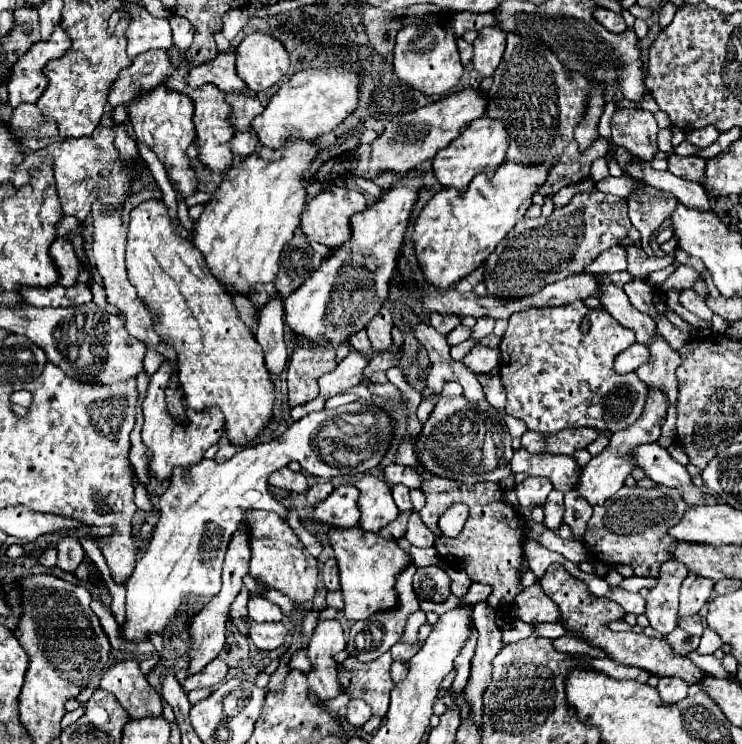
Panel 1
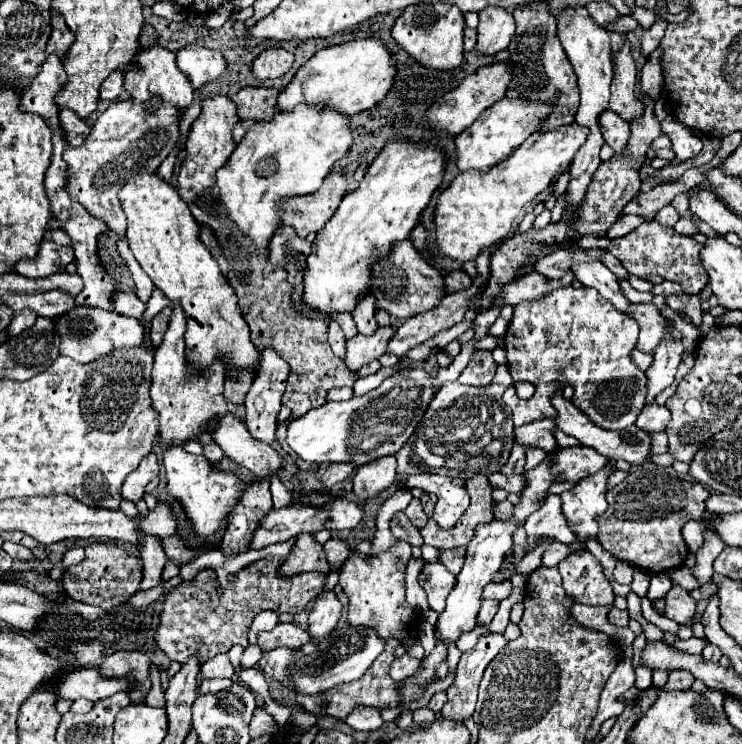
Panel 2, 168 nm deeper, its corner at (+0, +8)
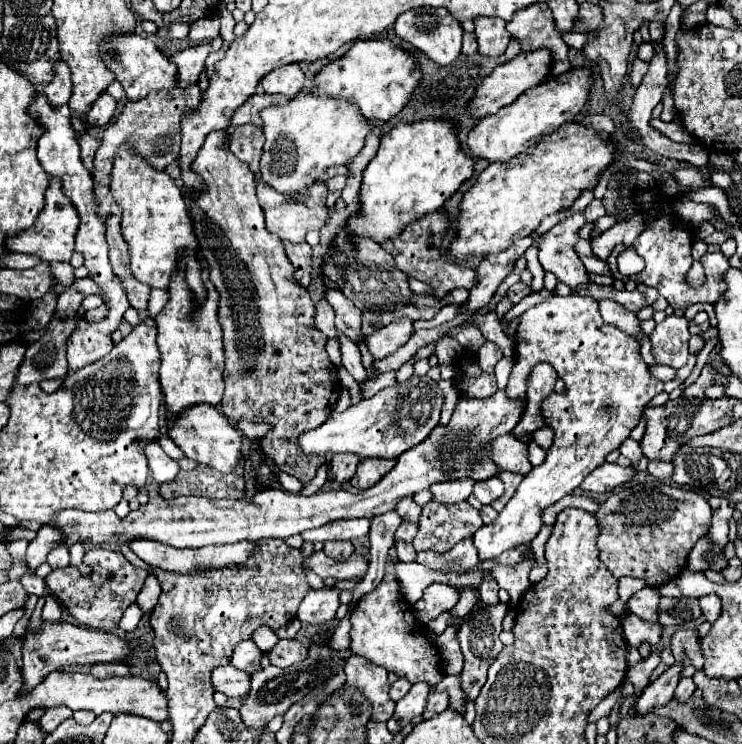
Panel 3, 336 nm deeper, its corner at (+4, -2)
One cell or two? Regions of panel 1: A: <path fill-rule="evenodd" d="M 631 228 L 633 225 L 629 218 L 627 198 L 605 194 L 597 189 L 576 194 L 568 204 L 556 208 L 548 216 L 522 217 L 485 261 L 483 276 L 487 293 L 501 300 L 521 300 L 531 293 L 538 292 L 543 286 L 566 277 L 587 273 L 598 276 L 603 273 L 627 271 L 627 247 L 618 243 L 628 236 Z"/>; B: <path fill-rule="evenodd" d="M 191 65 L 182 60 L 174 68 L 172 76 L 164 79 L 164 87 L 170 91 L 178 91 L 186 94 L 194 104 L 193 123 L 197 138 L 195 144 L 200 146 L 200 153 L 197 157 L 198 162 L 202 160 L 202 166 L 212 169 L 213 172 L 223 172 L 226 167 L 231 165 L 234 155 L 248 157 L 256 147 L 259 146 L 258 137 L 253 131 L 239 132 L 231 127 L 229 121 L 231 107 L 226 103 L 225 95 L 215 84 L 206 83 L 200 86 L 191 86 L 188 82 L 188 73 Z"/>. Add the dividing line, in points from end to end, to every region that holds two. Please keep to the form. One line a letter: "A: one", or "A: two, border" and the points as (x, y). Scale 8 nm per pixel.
A: two, border (617, 245), (602, 251), (585, 268), (586, 273)
B: two, border (235, 131), (228, 142), (228, 147), (235, 154)

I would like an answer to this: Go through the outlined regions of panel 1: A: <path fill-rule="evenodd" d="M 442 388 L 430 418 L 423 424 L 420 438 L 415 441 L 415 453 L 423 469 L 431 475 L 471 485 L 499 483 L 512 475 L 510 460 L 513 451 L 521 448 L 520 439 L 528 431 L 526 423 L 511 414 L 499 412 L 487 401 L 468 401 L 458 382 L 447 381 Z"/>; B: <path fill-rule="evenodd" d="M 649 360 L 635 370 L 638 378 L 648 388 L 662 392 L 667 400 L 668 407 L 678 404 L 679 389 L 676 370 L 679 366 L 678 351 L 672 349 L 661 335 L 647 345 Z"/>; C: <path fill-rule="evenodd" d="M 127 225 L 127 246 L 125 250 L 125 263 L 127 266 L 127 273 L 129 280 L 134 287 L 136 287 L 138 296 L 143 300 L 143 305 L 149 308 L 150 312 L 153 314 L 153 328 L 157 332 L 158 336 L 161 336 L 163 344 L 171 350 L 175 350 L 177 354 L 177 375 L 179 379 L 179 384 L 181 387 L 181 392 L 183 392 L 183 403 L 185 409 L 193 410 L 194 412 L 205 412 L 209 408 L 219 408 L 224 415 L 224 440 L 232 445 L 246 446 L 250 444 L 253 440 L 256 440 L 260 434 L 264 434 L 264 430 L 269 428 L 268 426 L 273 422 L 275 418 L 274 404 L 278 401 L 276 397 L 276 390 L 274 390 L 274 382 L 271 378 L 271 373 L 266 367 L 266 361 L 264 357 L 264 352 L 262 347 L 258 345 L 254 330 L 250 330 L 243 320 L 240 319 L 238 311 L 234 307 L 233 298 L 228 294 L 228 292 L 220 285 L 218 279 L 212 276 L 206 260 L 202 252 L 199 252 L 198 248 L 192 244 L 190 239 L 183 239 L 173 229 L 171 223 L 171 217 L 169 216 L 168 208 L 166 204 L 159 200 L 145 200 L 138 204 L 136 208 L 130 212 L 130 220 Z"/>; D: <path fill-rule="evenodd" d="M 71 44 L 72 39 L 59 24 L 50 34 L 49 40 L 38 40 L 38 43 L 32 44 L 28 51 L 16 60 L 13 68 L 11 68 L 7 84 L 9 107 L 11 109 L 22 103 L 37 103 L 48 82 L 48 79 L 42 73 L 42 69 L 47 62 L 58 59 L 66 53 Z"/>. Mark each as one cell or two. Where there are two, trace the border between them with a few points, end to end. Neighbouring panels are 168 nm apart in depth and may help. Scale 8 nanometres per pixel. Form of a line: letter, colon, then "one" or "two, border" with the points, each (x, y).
A: two, border (505, 413), (504, 421), (511, 436), (513, 450)
B: one
C: one
D: one

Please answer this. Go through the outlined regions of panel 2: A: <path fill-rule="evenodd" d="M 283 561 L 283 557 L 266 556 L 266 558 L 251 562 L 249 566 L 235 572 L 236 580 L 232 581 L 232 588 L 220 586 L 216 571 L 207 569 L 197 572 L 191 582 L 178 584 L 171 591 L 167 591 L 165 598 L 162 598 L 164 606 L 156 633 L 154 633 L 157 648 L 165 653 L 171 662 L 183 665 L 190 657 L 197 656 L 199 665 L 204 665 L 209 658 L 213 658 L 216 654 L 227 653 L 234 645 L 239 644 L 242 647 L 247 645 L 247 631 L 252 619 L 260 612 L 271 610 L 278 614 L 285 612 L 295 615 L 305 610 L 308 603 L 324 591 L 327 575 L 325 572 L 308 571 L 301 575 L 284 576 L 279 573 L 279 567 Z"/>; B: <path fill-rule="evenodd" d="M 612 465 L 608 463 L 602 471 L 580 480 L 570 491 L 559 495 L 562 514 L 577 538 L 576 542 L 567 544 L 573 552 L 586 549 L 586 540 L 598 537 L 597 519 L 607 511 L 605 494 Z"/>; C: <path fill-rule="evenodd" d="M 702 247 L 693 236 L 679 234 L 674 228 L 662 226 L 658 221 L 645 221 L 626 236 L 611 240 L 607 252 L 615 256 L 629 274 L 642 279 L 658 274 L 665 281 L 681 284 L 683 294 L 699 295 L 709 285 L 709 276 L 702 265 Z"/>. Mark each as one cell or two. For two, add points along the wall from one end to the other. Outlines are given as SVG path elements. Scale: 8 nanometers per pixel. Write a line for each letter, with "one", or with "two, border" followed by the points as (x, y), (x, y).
A: one
B: one
C: one

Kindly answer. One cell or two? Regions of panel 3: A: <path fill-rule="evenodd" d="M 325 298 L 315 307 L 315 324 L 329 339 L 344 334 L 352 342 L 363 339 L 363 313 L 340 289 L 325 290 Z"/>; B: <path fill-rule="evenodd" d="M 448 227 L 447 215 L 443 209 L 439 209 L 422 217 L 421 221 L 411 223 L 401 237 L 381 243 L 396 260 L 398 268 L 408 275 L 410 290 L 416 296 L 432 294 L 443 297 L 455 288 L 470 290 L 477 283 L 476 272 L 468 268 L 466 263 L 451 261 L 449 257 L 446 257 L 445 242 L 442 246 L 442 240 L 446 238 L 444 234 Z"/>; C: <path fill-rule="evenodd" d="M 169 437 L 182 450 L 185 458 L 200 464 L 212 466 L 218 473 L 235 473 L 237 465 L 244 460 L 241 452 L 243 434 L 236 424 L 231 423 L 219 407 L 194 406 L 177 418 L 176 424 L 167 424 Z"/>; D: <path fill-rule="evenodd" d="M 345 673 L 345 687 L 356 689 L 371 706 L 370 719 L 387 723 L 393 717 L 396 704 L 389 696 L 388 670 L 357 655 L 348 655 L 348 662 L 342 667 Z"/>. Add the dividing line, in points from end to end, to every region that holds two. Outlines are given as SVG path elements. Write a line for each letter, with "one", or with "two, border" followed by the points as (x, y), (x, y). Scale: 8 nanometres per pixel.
A: two, border (325, 298), (333, 309), (334, 324), (339, 332)
B: two, border (408, 276), (411, 275), (416, 279), (424, 281), (432, 289), (432, 293)
C: one
D: one

